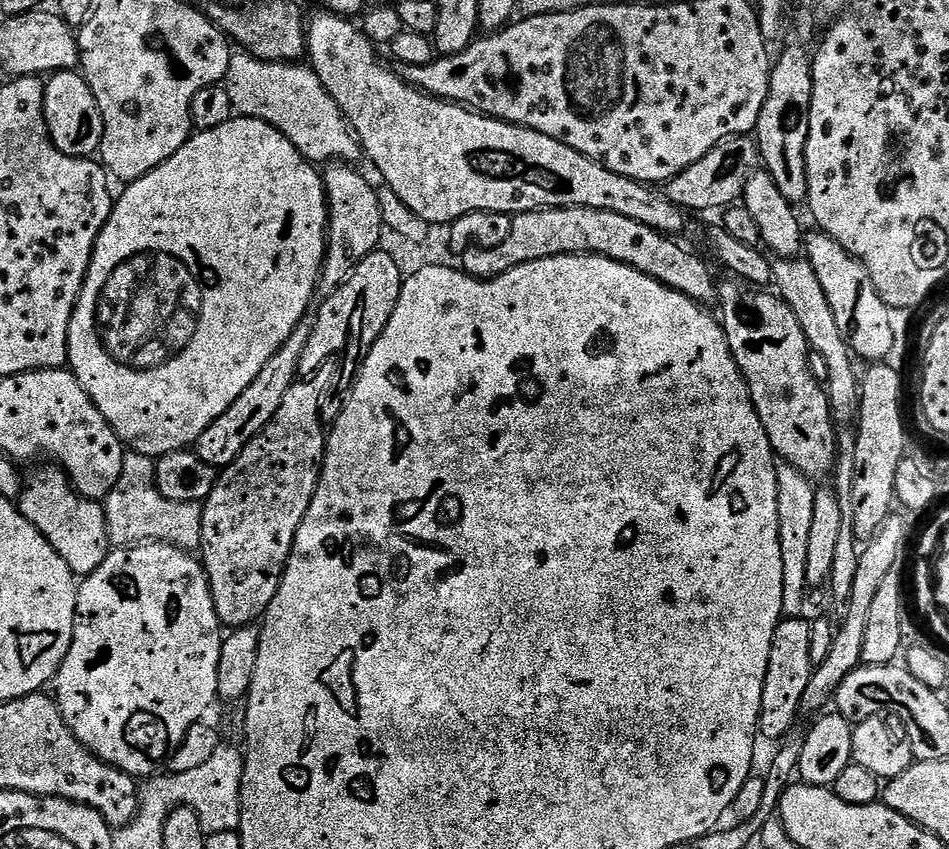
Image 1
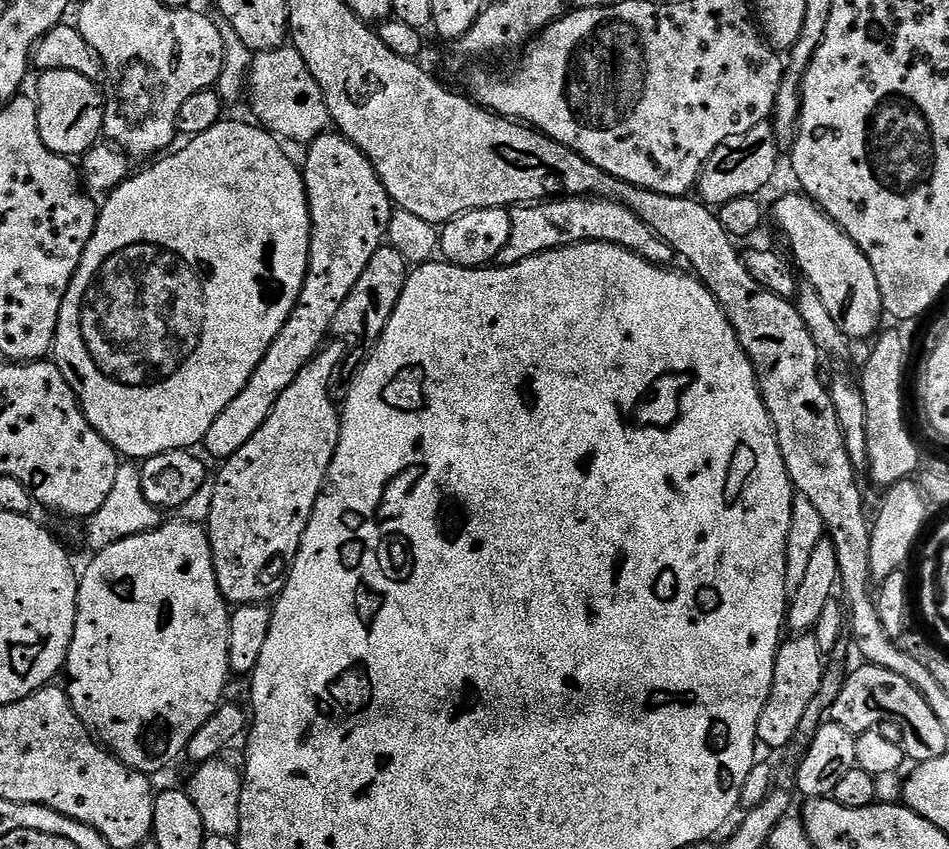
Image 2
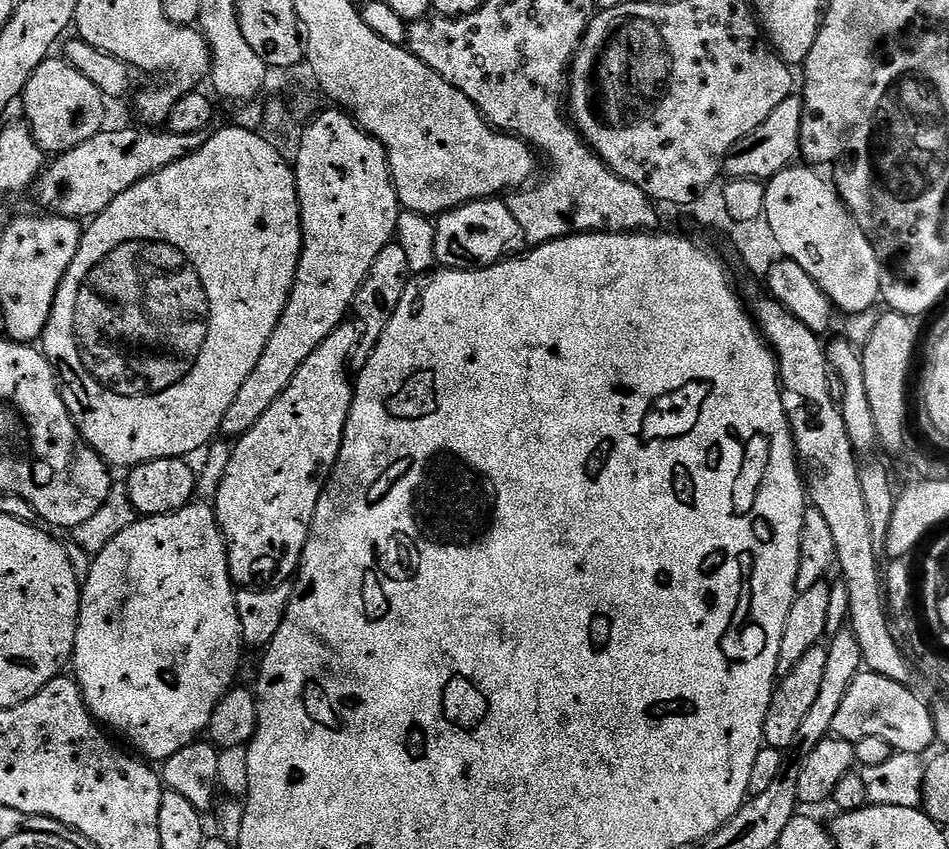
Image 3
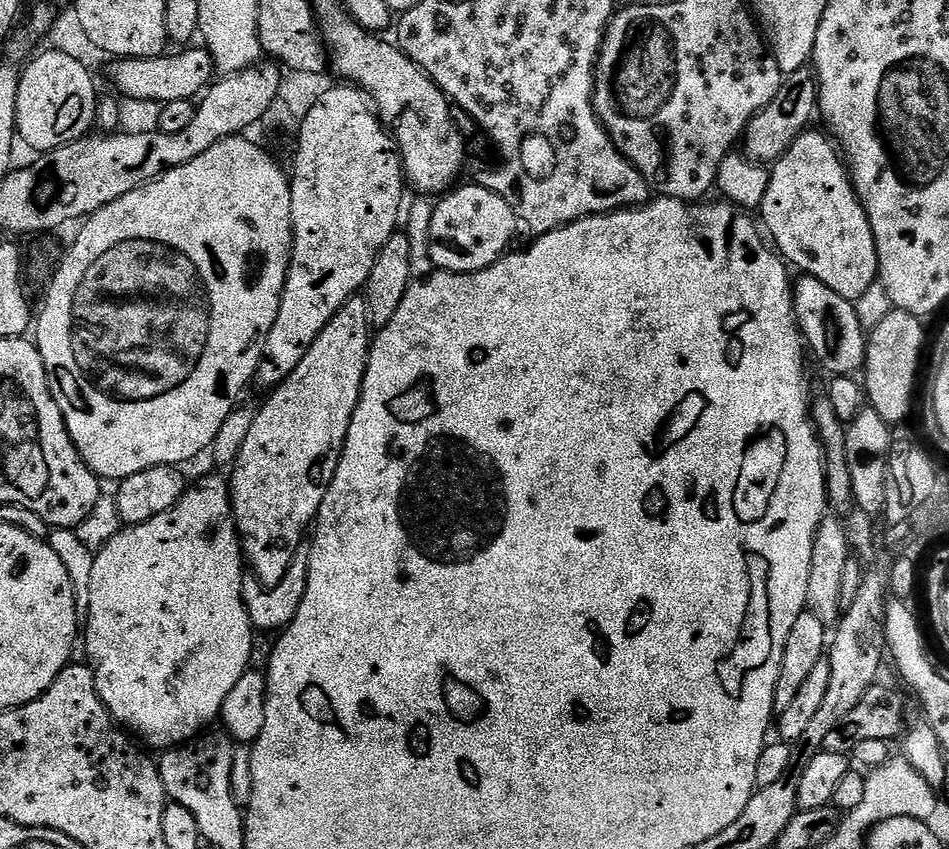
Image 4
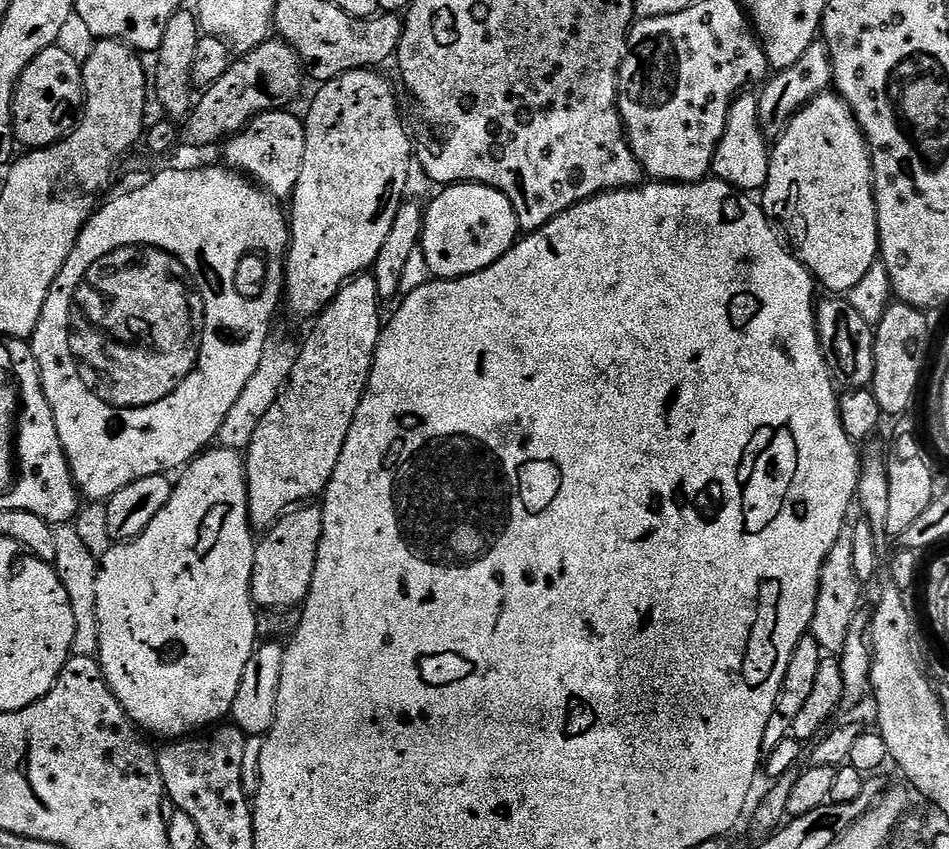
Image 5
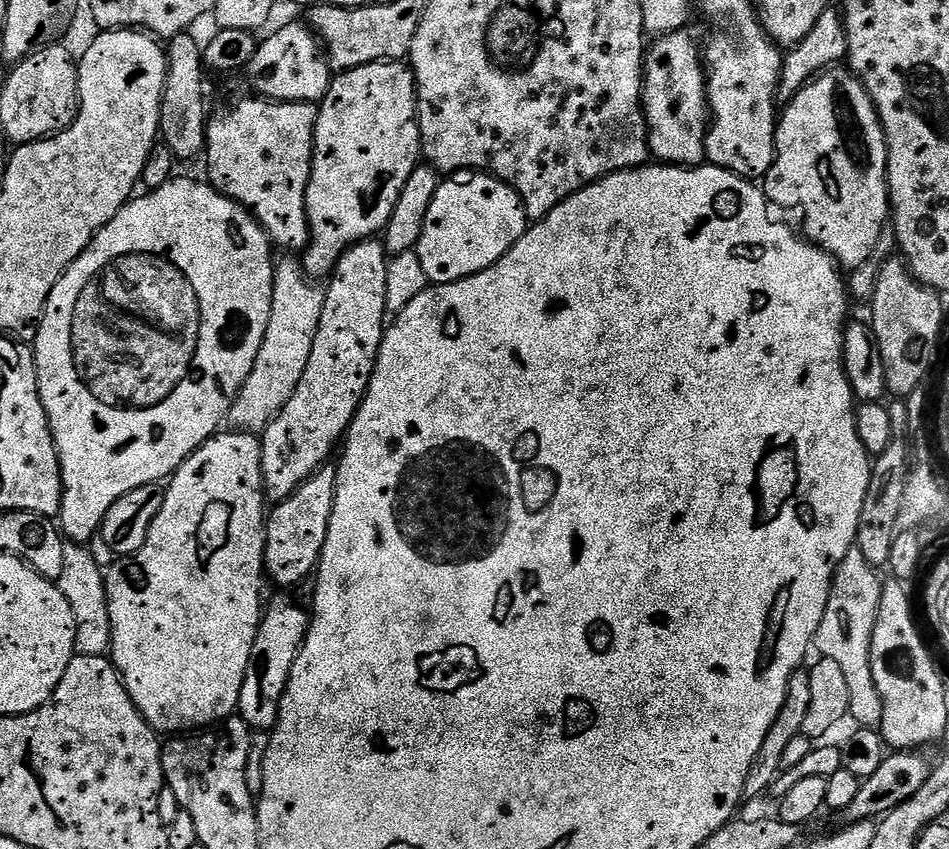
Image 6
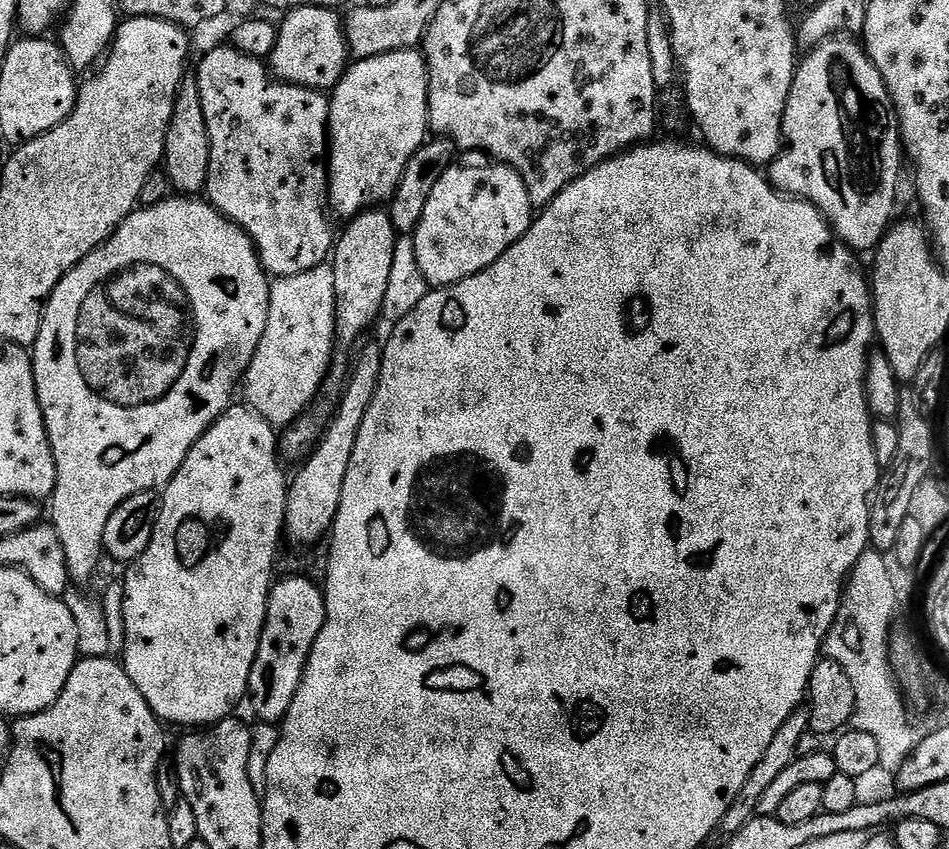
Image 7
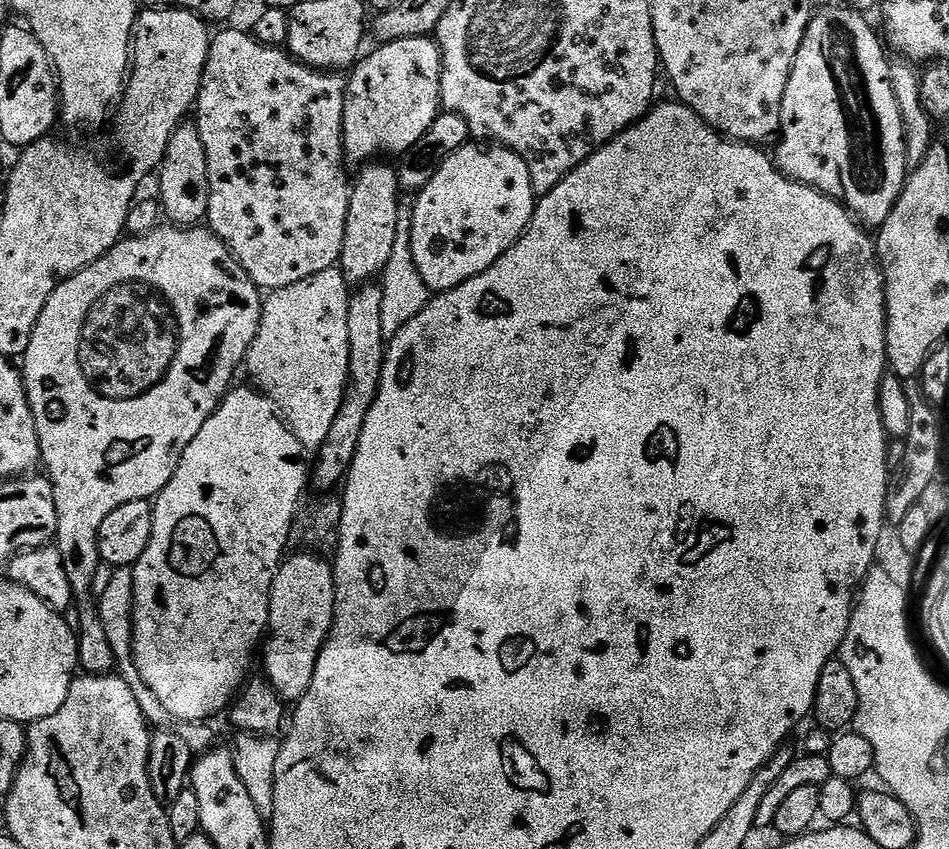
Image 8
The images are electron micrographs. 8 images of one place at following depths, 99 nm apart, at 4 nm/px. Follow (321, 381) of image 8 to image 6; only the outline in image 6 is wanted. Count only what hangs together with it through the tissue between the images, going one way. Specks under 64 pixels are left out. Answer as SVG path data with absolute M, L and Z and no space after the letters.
M295 255L285 257L275 261L274 298L262 350L258 350L254 370L250 370L250 378L242 382L242 390L238 390L228 411L227 427L237 432L263 433L282 406L290 402L306 370L306 362L310 362L310 350L314 350L314 334L318 334L318 322L322 318L325 289L316 285L319 283L304 271L303 263Z

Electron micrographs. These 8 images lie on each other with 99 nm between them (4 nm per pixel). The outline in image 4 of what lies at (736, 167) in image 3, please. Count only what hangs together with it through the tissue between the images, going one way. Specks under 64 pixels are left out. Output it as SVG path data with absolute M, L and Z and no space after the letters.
M808 68L785 76L784 85L780 87L778 94L774 94L774 98L770 98L770 102L766 102L766 106L762 106L762 110L758 110L758 114L754 114L754 118L748 123L742 137L743 155L755 164L765 166L771 166L781 160L786 150L790 150L792 143L811 125L808 123L811 122L812 116L814 120L817 115L819 102L820 86Z

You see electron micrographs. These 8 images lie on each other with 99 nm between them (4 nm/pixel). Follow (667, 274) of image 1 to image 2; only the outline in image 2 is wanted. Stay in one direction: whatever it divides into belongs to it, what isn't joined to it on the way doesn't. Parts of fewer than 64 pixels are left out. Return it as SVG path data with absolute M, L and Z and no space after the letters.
M570 196L567 198L552 198L547 202L533 202L527 206L516 206L511 209L510 218L510 242L497 254L495 263L500 266L514 266L526 258L534 258L543 252L549 252L555 248L565 248L571 244L621 244L626 250L638 254L643 260L661 266L671 265L674 260L672 248L638 214L634 214L625 204L619 204L613 200L599 198L585 198L582 196Z

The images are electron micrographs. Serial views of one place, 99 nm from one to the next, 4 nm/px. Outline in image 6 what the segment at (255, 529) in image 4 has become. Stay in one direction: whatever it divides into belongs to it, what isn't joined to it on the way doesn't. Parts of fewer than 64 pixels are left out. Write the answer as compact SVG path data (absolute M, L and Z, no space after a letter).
M379 239L359 240L342 254L326 284L322 318L318 322L318 334L314 334L314 350L310 350L310 362L286 406L269 422L262 433L262 478L264 495L269 501L285 500L306 478L325 467L328 455L337 451L342 437L360 409L368 389L370 378L378 358L380 343L384 340L388 311L388 261L390 257Z

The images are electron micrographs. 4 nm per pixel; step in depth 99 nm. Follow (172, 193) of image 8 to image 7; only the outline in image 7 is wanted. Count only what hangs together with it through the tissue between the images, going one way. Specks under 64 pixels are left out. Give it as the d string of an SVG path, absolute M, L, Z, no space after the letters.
M185 78L180 83L180 94L174 102L174 114L166 130L163 171L169 185L180 194L200 194L208 187L210 166L210 134L206 130L206 114L202 114L202 94L198 94L195 79Z

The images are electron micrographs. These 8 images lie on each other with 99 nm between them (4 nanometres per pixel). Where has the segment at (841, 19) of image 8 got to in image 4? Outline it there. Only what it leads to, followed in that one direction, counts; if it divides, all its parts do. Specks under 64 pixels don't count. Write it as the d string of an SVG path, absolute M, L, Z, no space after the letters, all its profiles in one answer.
M804 131L792 143L790 150L786 150L784 157L771 165L770 186L766 186L766 198L760 204L758 212L759 215L764 215L763 227L766 232L768 227L775 251L793 269L801 268L799 271L803 275L818 278L818 282L826 282L826 286L830 286L834 294L842 294L842 298L855 302L878 280L880 259L874 234L870 230L866 210L856 196L845 157L823 131L812 131Z

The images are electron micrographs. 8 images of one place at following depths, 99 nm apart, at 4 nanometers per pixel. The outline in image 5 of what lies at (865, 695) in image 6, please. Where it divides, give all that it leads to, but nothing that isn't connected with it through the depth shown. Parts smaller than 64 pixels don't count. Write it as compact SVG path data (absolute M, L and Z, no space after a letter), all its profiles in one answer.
M845 530L838 534L834 546L826 554L826 562L822 566L820 585L818 586L818 602L814 606L814 618L810 635L816 639L818 646L825 653L839 654L846 642L846 634L854 622L856 613L861 611L860 604L861 580L854 574L854 542L851 531Z

